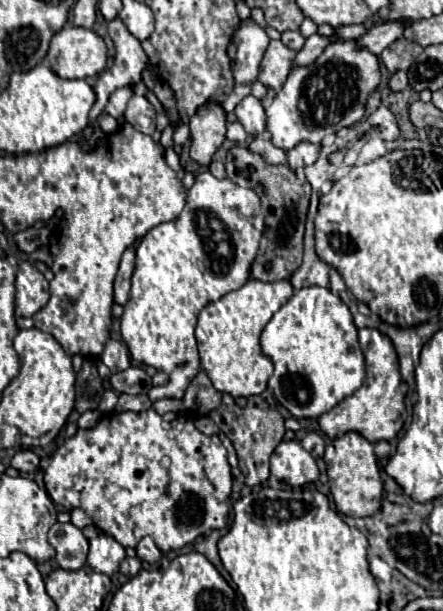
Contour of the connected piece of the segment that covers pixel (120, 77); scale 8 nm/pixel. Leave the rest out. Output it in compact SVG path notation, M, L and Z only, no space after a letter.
M115 18L109 22L109 36L115 44L115 66L111 66L109 70L105 70L99 80L95 82L95 94L97 94L97 102L91 110L91 122L101 114L101 110L105 108L105 100L111 96L113 90L129 86L133 82L141 82L141 72L143 68L147 68L147 54L141 48L141 42L129 34L127 26Z

